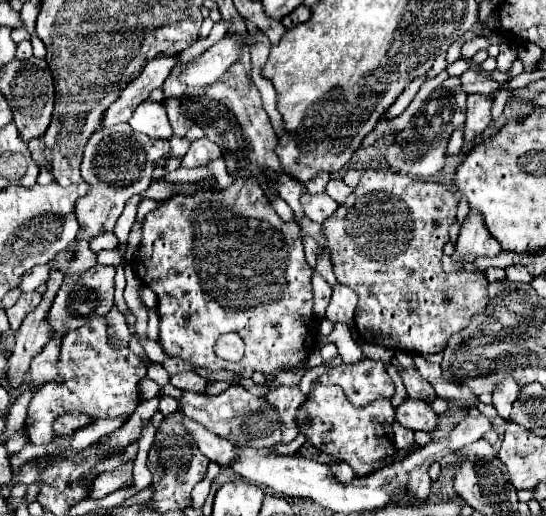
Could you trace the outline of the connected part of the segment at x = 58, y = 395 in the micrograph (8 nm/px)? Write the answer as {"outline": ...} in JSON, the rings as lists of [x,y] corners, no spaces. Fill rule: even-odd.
{"outline":[[[94,318],[94,322],[82,326],[82,330],[72,330],[62,338],[60,344],[58,380],[38,386],[28,404],[26,433],[30,442],[52,442],[52,424],[68,410],[86,412],[94,420],[130,416],[140,402],[138,384],[144,376],[146,364],[136,354],[132,354],[128,346],[110,346],[106,318]]]}

